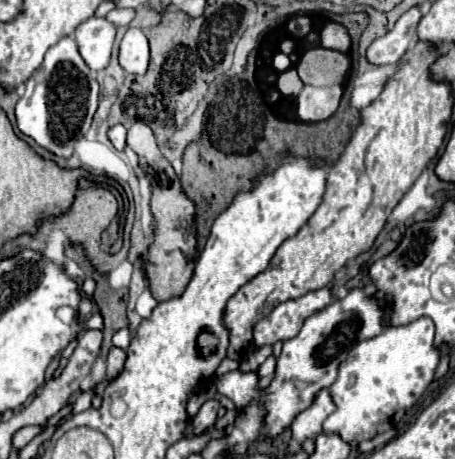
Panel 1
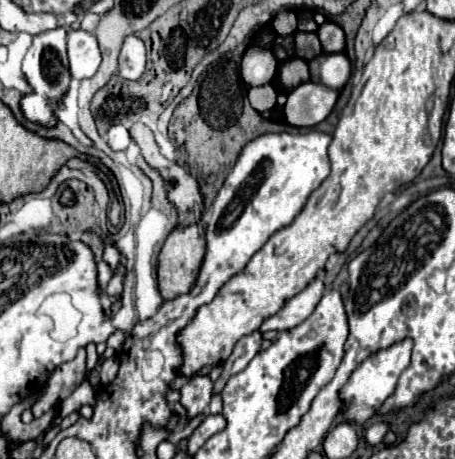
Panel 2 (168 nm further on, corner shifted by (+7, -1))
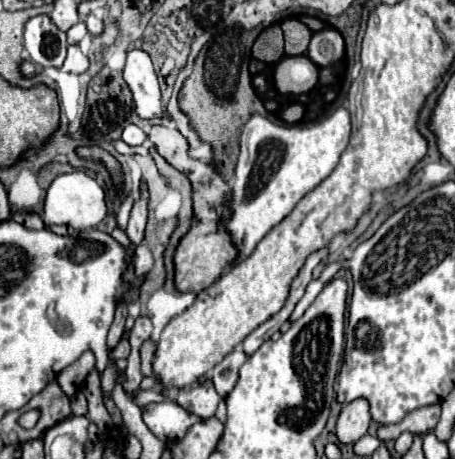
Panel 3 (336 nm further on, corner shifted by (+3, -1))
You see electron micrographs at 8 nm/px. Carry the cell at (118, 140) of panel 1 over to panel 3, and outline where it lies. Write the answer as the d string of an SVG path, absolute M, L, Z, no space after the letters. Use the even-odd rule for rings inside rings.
M127 125L121 139L123 139L125 143L129 143L129 145L143 145L143 143L147 141L147 135L145 135L145 131L143 131L141 127L137 127L137 125Z

